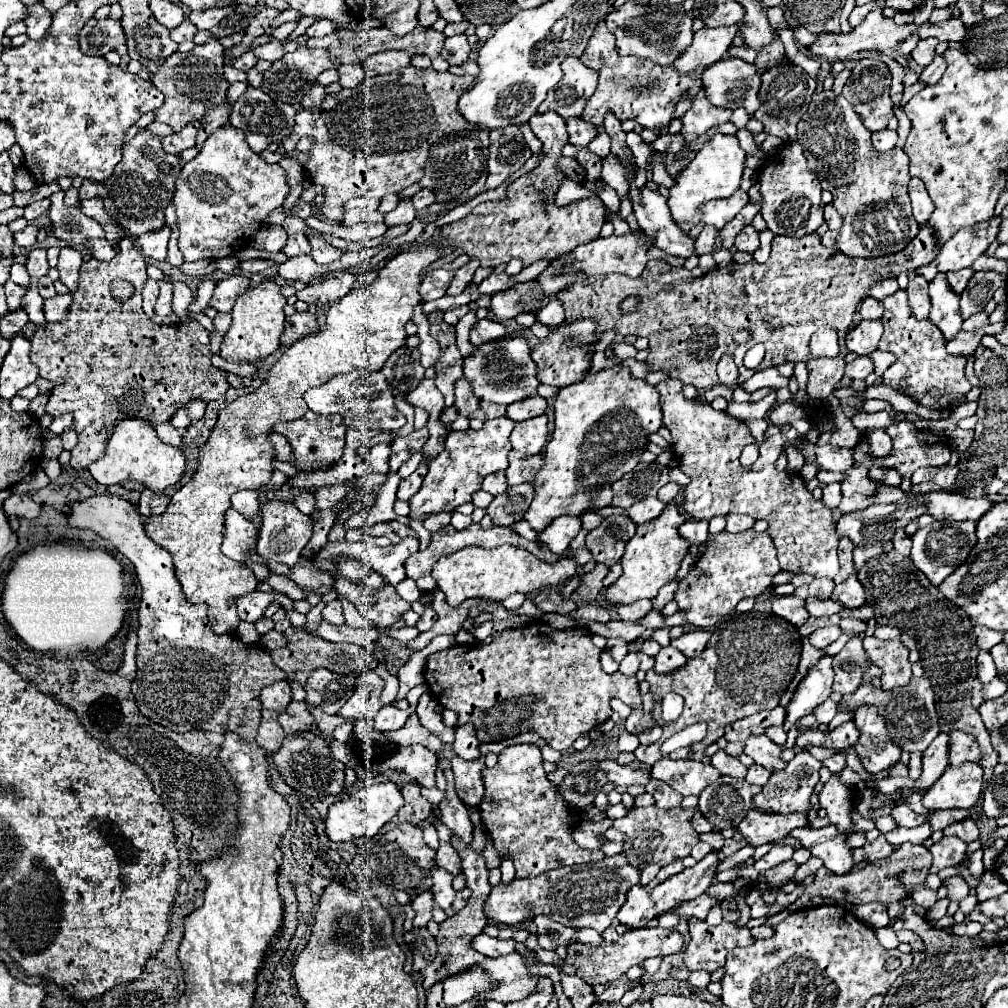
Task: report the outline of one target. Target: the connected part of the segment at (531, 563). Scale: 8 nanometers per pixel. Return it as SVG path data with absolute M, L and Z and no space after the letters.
M466 546L456 554L448 554L438 558L436 566L432 568L432 578L438 582L438 588L446 594L446 602L458 606L466 598L490 598L490 600L504 600L512 592L532 594L544 586L558 586L568 582L576 574L574 558L562 558L554 564L546 564L538 560L534 554L520 546L498 546L492 550Z

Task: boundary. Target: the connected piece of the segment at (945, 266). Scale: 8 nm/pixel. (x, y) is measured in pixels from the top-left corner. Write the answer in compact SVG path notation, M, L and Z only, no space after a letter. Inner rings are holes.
M1002 214L990 218L988 222L980 222L980 226L970 226L964 230L958 230L938 252L938 256L916 270L916 274L922 274L926 280L932 280L936 272L950 272L972 266L974 260L978 260L984 250L994 242L998 230L1002 226Z

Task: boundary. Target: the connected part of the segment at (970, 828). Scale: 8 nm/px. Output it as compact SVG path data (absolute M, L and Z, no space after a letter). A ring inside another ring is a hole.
M966 818L964 822L954 822L952 826L946 826L944 834L946 836L958 836L964 842L972 842L978 838L978 828L976 828L976 822L972 818Z

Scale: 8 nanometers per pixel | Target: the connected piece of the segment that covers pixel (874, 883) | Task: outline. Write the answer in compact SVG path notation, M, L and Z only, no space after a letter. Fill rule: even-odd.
M910 842L898 846L888 858L872 862L872 864L864 866L862 870L854 872L854 874L837 875L822 866L814 874L814 880L810 884L802 884L802 888L804 888L802 896L796 898L796 902L792 902L788 908L768 916L764 924L766 926L776 926L776 922L784 920L790 912L796 912L796 910L802 910L804 906L808 906L808 902L804 902L804 900L808 900L812 896L822 896L822 898L832 898L832 900L846 900L846 902L852 902L852 904L902 902L902 900L910 898L912 886L922 886L924 884L926 876L930 874L930 866L932 866L930 850L926 846L922 846L922 844L910 844Z

